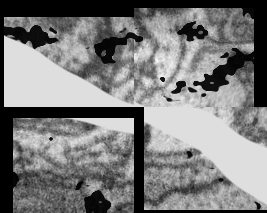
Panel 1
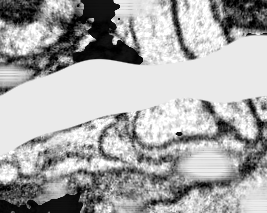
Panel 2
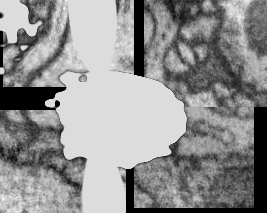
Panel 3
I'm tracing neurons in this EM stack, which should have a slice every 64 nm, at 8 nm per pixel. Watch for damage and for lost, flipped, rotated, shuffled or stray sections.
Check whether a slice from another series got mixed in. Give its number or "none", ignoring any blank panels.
none

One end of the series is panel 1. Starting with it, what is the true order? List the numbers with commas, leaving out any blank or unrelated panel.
1, 3, 2

